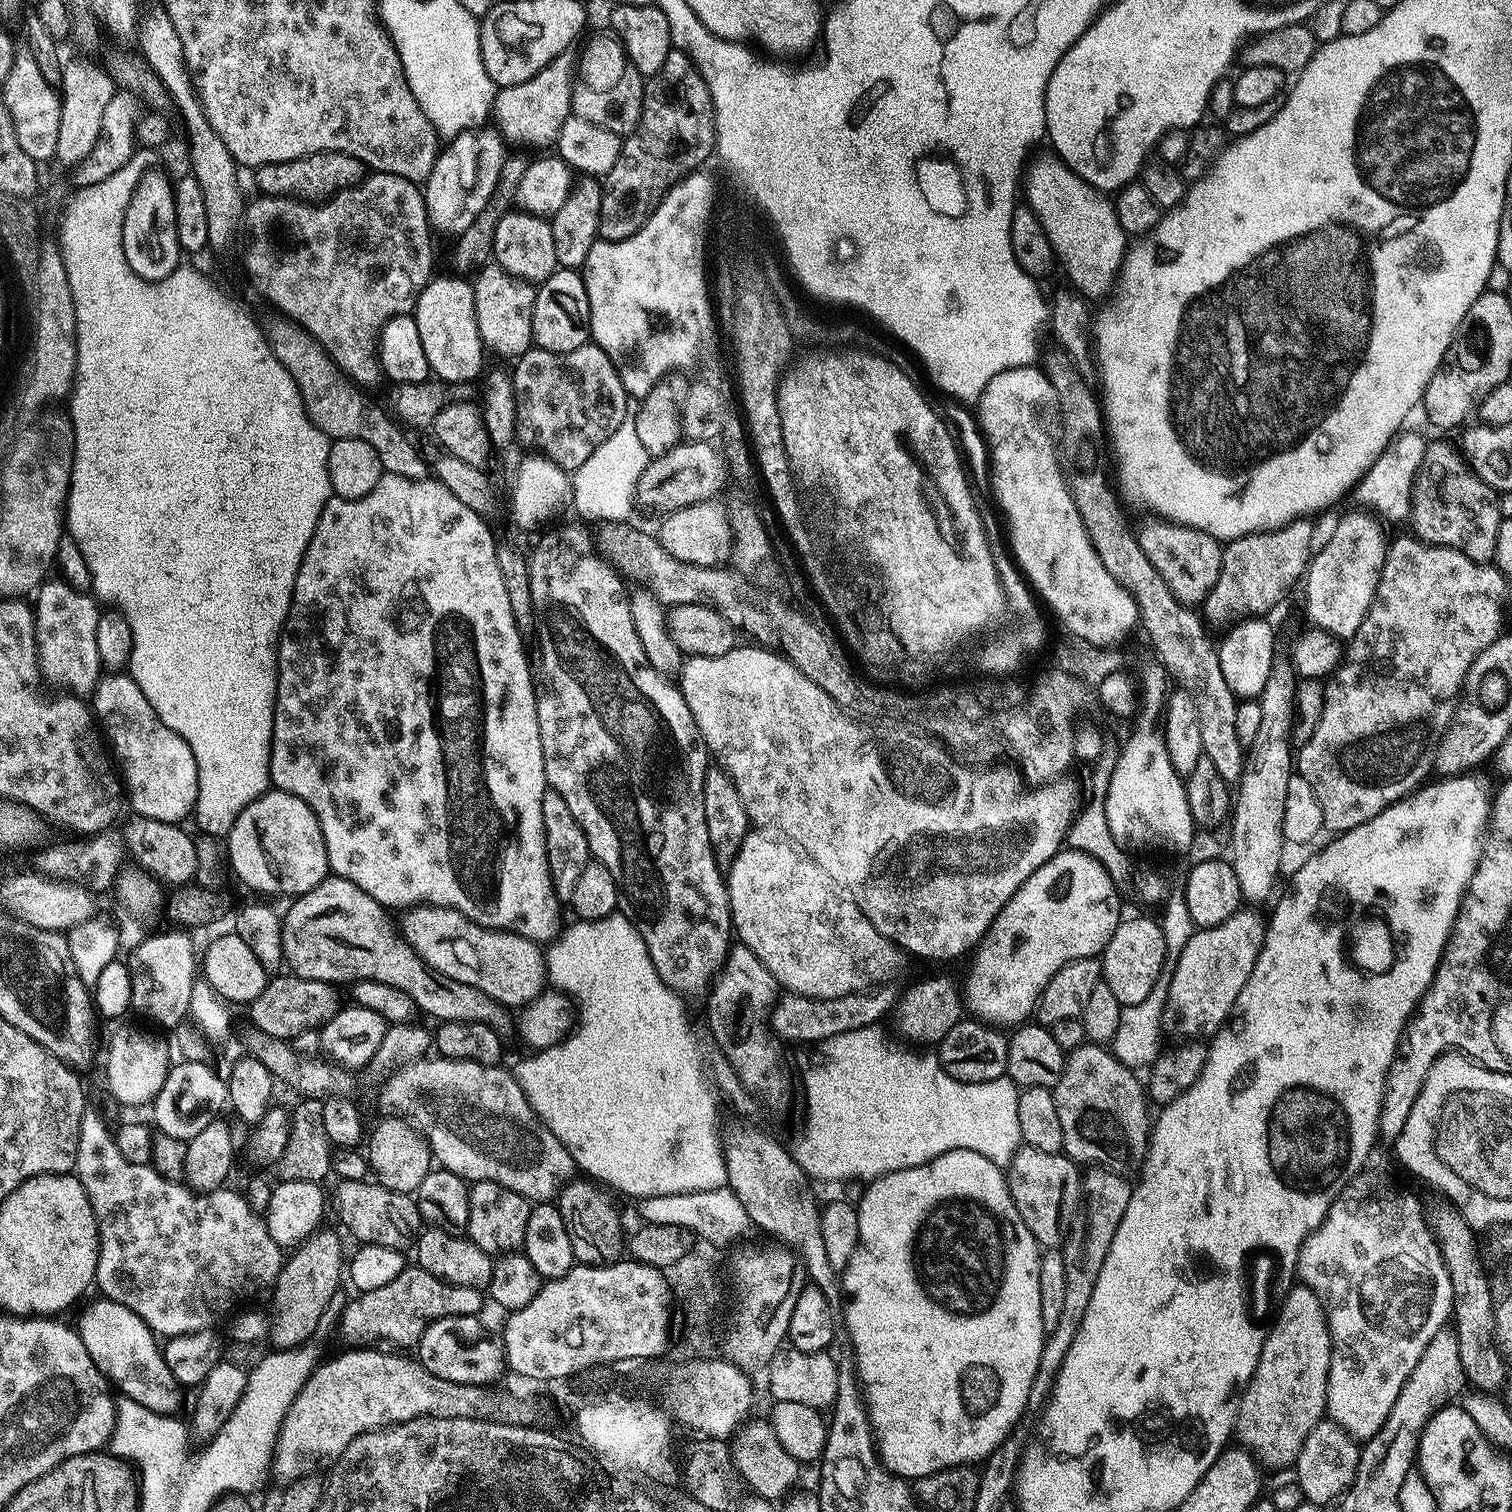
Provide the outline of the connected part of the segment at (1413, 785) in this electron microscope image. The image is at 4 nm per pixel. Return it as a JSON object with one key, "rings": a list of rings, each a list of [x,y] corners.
{"rings":[[[1415,535],[1400,536],[1387,545],[1384,554],[1384,565],[1380,570],[1380,581],[1372,599],[1366,618],[1362,618],[1362,626],[1347,641],[1342,652],[1342,659],[1336,665],[1335,672],[1327,677],[1323,685],[1323,704],[1320,706],[1320,717],[1314,726],[1310,740],[1298,748],[1294,760],[1295,771],[1306,782],[1310,782],[1310,790],[1314,790],[1314,798],[1318,798],[1318,806],[1322,806],[1324,828],[1332,834],[1349,832],[1354,826],[1362,826],[1362,822],[1370,822],[1381,810],[1390,807],[1410,792],[1415,792],[1433,775],[1438,764],[1438,753],[1444,733],[1452,725],[1456,713],[1456,705],[1462,696],[1464,679],[1468,676],[1472,663],[1488,646],[1495,642],[1505,631],[1504,603],[1508,600],[1509,581],[1500,573],[1500,569],[1488,562],[1471,560],[1453,548],[1441,544],[1428,544]]]}

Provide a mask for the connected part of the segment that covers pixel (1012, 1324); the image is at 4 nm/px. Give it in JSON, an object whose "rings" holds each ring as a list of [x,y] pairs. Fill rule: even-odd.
{"rings":[[[950,1150],[936,1156],[928,1164],[879,1176],[865,1188],[868,1189],[856,1208],[856,1249],[842,1273],[842,1324],[848,1327],[846,1336],[856,1362],[880,1463],[895,1476],[903,1476],[914,1482],[919,1476],[934,1474],[950,1466],[972,1466],[983,1461],[1019,1425],[1016,1423],[1020,1415],[1028,1408],[1030,1386],[1034,1386],[1038,1358],[1042,1358],[1042,1346],[1046,1339],[1042,1322],[1042,1297],[1038,1295],[1042,1249],[1034,1234],[1026,1230],[1026,1222],[1022,1222],[1014,1198],[1010,1198],[1008,1181],[1001,1165],[990,1162],[990,1158],[982,1158],[982,1154],[974,1154],[974,1150]]]}

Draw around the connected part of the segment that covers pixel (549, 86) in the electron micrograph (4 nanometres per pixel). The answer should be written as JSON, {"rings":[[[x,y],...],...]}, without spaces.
{"rings":[[[575,51],[563,52],[558,54],[558,58],[551,60],[538,74],[534,74],[534,78],[530,78],[518,86],[510,86],[497,91],[494,105],[494,120],[496,116],[496,121],[494,122],[505,141],[511,142],[513,140],[516,146],[522,146],[524,142],[528,144],[548,144],[548,146],[555,145],[558,134],[562,130],[562,122],[566,122],[566,118],[573,115],[572,82],[577,63],[578,56]]]}

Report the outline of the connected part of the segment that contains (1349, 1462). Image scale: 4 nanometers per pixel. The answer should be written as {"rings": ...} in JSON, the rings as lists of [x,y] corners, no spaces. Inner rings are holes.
{"rings":[[[1327,1418],[1318,1421],[1314,1430],[1306,1434],[1306,1442],[1302,1442],[1302,1450],[1294,1465],[1294,1483],[1300,1487],[1301,1497],[1310,1504],[1339,1501],[1356,1479],[1356,1467],[1360,1465],[1361,1455],[1361,1445],[1342,1426]]]}

